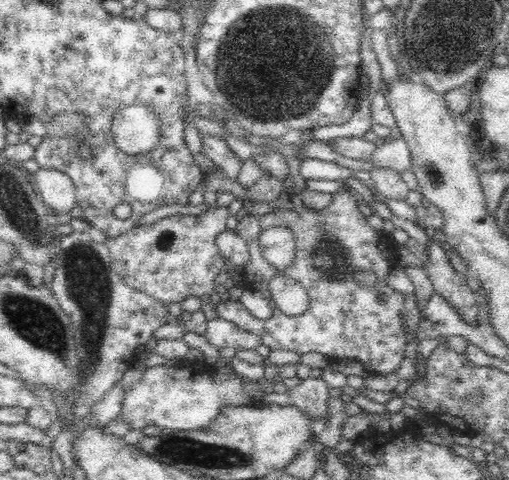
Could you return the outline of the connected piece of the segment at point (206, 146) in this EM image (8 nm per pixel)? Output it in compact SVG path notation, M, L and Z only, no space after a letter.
M201 134L201 152L210 158L215 166L223 169L228 178L236 180L244 162L240 162L239 158L232 153L226 141L216 136Z

